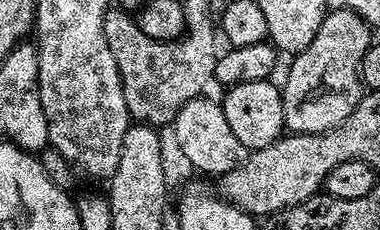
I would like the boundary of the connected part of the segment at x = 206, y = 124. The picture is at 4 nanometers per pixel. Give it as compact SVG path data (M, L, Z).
M198 97L184 103L173 118L171 130L181 155L197 171L205 175L222 177L244 162L247 148L231 133L231 125L227 125L227 117L223 113L220 102L215 98Z

